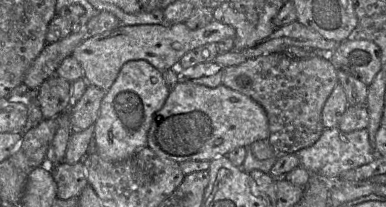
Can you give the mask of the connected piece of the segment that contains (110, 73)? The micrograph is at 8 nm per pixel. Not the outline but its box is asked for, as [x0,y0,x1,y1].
[71,20,235,91]

